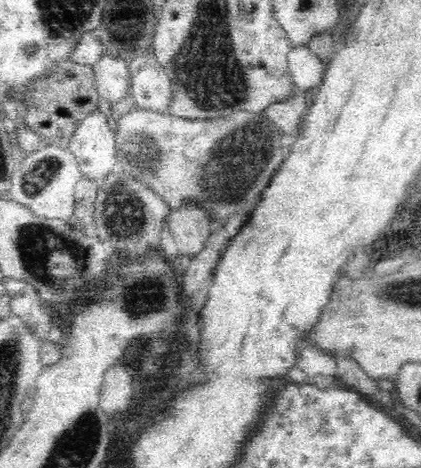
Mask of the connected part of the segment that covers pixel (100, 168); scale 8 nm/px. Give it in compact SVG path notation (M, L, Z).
M100 109L84 115L76 133L68 140L67 151L78 159L80 171L88 177L108 175L114 165L114 131Z

